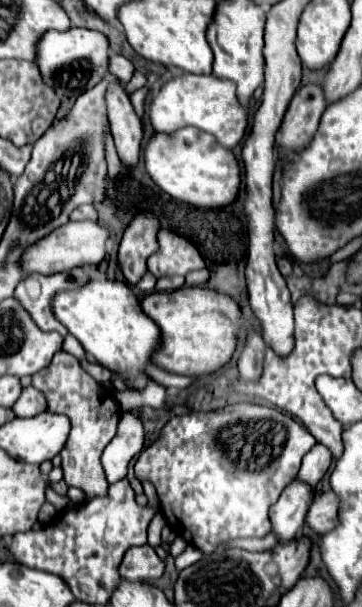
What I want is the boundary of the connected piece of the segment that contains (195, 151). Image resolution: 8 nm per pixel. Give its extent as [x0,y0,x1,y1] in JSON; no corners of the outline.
[143,126,241,208]

